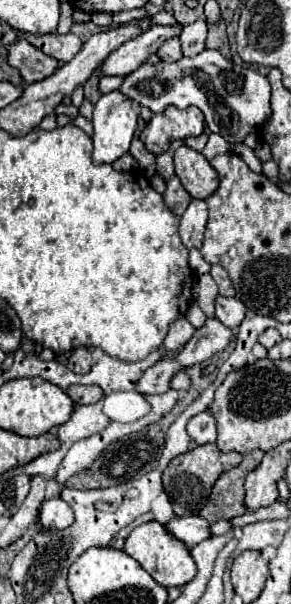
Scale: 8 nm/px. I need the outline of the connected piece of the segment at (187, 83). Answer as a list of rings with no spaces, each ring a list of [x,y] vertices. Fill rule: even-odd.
[[[210,49],[192,59],[182,57],[182,61],[176,63],[142,63],[136,71],[124,77],[118,91],[130,101],[148,107],[152,113],[162,113],[168,105],[178,109],[196,105],[204,113],[210,131],[222,135],[228,143],[242,143],[252,131],[258,131],[272,117],[270,81],[254,69],[236,67],[218,51]]]

